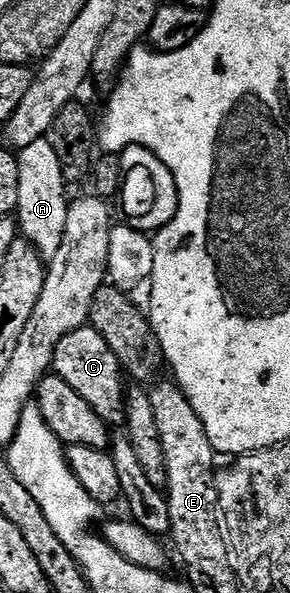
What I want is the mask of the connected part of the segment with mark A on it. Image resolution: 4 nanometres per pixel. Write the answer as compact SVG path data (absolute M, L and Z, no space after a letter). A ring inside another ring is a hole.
M47 137L37 139L31 145L19 149L20 166L19 193L17 194L16 222L19 233L36 246L43 259L54 257L64 236L68 218L70 198L66 196L68 182L63 178L63 168L56 156L56 150Z

